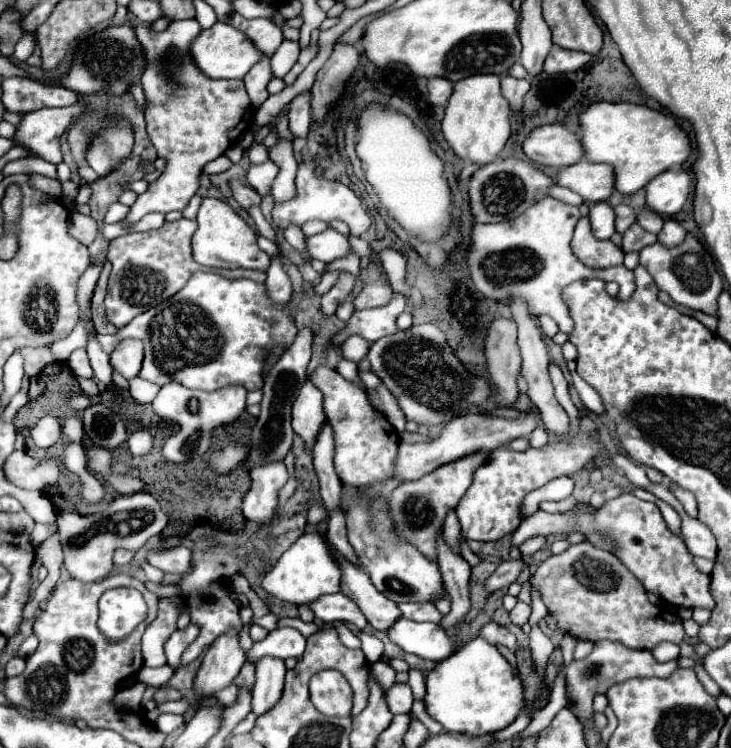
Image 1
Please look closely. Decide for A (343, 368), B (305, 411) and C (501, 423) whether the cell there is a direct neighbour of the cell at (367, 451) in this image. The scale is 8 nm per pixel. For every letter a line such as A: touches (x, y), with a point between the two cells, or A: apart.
A: touches (347, 378)
B: touches (322, 397)
C: touches (395, 458)

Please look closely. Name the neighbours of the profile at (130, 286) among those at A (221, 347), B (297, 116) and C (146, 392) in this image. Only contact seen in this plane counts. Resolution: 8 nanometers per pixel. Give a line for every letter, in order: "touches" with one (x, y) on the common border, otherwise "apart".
A: touches (165, 299)
B: apart
C: apart

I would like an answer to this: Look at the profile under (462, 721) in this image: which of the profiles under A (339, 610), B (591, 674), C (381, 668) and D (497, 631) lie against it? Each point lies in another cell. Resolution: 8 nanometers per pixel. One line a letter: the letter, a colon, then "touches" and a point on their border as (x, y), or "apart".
A: apart
B: apart
C: apart
D: touches (486, 640)

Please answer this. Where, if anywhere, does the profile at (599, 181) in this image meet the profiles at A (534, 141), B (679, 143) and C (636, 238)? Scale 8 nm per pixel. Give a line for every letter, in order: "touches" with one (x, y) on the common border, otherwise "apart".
A: touches (569, 165)
B: touches (604, 163)
C: apart

